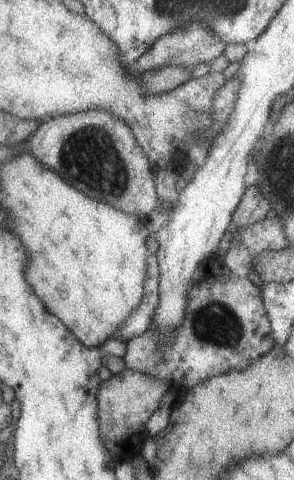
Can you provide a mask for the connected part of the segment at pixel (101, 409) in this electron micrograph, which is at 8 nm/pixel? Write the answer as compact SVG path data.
M126 368L113 374L106 381L100 381L96 393L100 438L114 462L129 461L140 454L141 445L146 437L144 424L150 414L158 408L160 398L166 392L166 388L160 380L156 380L153 376Z

